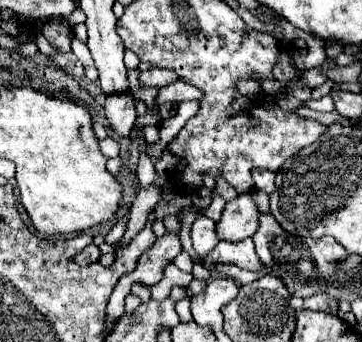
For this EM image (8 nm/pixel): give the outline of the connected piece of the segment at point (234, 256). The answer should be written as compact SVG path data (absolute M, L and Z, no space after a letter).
M243 239L241 243L229 243L229 241L219 241L219 245L213 249L213 253L209 253L203 259L203 265L207 269L213 267L213 263L233 263L241 269L249 269L249 271L259 271L263 267L261 259L255 253L253 247L253 239Z

